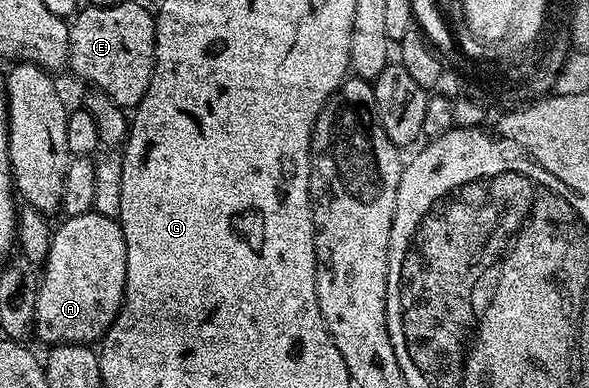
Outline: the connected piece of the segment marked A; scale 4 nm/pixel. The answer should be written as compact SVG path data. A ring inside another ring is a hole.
M92 210L83 215L72 215L61 220L63 223L53 228L50 248L40 271L38 296L36 297L36 317L34 335L42 338L46 345L60 343L93 344L101 340L119 311L126 295L126 266L128 253L124 245L124 233L117 219L109 219Z

